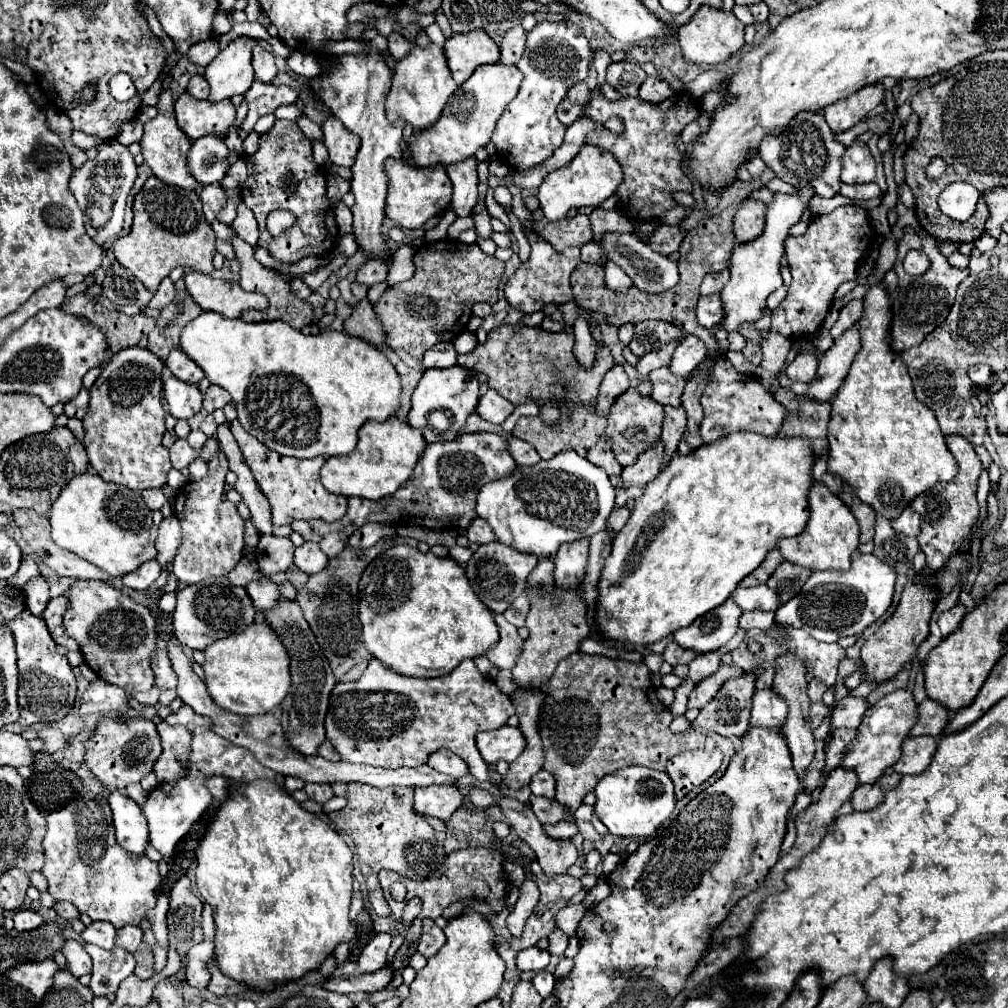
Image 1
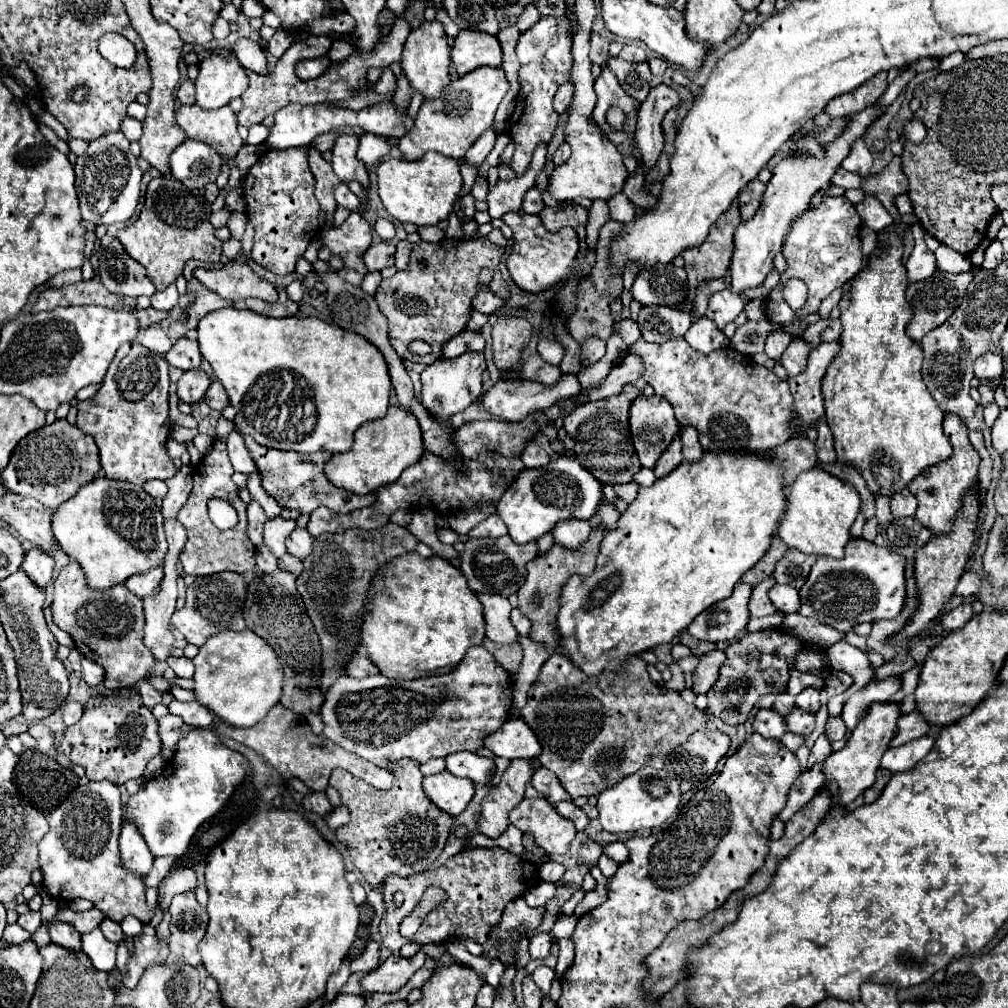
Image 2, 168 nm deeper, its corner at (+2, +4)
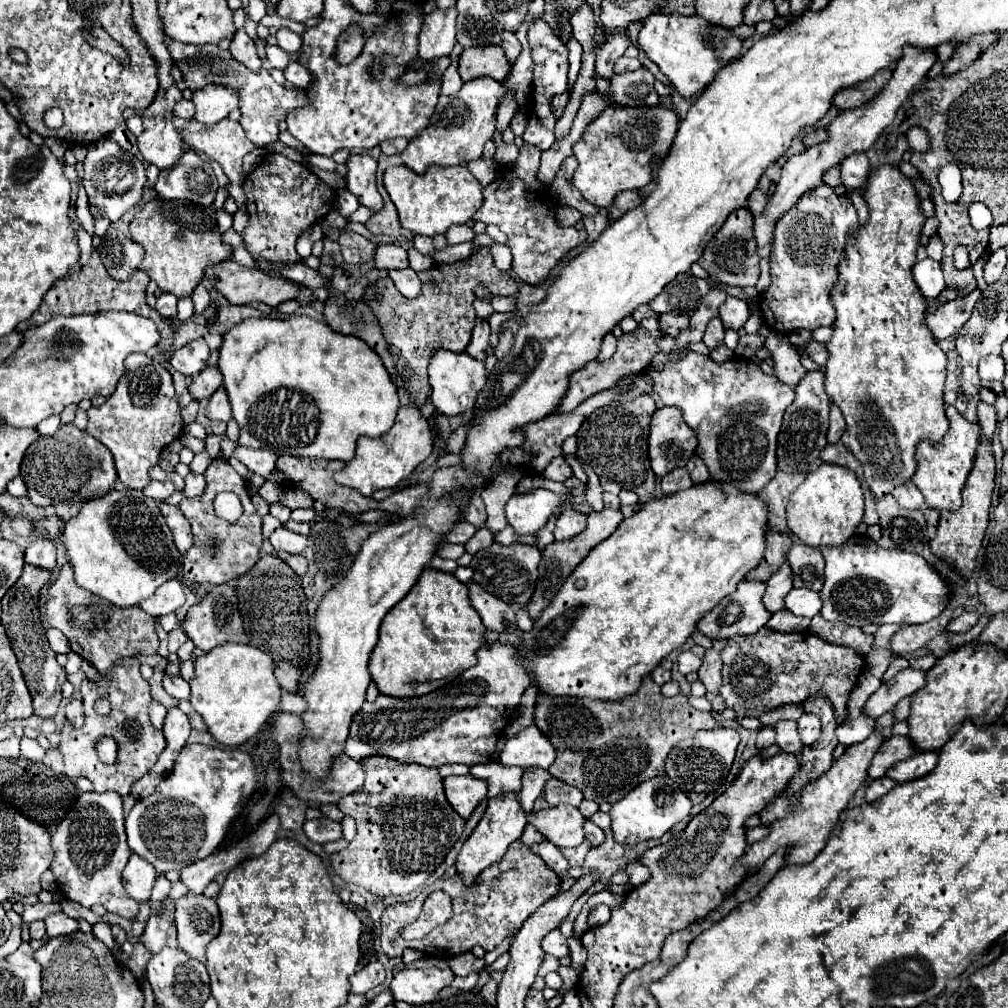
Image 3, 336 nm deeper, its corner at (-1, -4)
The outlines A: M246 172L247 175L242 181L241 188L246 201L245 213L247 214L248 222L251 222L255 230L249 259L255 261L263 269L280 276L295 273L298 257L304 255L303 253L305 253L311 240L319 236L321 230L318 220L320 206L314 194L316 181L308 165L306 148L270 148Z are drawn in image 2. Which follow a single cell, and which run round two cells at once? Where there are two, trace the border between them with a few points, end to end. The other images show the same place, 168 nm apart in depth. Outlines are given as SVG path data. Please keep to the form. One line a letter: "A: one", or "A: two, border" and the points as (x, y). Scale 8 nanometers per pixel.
A: one

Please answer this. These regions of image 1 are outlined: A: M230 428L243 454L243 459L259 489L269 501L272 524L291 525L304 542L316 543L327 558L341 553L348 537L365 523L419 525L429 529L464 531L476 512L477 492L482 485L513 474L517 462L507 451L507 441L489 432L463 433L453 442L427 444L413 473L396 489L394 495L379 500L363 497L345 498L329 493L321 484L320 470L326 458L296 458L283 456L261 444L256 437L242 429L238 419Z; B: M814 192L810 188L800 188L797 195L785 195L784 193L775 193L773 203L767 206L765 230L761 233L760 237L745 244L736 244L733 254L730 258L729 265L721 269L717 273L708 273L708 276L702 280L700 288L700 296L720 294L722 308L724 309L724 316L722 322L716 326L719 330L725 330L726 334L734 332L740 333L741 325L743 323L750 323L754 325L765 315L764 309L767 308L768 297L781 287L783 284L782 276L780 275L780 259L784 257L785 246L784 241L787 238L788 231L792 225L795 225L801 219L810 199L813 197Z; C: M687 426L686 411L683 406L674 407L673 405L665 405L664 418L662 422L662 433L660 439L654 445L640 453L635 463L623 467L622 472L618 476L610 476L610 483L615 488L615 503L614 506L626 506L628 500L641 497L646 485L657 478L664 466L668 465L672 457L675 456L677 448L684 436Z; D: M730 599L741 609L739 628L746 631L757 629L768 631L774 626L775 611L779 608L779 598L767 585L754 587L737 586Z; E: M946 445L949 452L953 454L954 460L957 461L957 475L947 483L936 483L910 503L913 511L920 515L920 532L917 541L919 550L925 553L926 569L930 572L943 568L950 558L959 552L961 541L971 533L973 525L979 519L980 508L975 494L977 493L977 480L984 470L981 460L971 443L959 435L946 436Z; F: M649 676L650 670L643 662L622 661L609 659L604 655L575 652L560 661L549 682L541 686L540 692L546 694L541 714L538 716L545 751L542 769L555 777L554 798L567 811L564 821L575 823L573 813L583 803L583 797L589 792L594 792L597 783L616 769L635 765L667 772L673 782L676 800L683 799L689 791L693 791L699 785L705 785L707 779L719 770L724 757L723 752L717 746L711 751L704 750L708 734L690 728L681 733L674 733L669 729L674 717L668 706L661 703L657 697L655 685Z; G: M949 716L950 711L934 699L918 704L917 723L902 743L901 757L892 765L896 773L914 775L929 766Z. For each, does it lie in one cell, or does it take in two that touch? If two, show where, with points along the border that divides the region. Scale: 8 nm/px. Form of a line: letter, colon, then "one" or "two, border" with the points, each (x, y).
A: two, border (348, 498), (344, 515), (333, 522), (300, 519), (291, 525)
B: two, border (728, 266), (729, 277), (720, 290), (720, 294)
C: two, border (660, 437), (664, 445), (664, 465)
D: two, border (742, 612), (748, 610), (773, 612)
E: one
F: two, border (703, 750), (695, 749), (678, 752), (666, 764), (666, 771)
G: two, border (909, 736), (929, 735), (937, 739)

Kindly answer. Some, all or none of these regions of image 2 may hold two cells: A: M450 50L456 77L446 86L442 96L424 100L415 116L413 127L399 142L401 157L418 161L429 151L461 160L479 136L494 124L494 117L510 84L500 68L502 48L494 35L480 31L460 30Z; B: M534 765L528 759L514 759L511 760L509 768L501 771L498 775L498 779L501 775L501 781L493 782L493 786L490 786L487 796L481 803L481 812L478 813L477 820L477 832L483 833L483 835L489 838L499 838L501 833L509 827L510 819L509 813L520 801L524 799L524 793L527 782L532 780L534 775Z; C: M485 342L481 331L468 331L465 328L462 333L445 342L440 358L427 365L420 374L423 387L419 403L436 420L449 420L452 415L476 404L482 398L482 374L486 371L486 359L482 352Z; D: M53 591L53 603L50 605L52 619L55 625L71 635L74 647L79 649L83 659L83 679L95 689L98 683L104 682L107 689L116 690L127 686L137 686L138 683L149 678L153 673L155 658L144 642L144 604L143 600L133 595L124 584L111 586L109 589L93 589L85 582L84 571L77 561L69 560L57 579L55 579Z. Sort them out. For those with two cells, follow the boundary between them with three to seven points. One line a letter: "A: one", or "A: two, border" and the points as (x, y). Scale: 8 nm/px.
A: two, border (499, 68), (497, 66), (477, 66), (469, 72), (456, 77)
B: one
C: two, border (481, 352), (471, 350), (457, 356), (440, 358)
D: two, border (83, 658), (86, 656), (94, 660), (104, 670), (104, 681)

